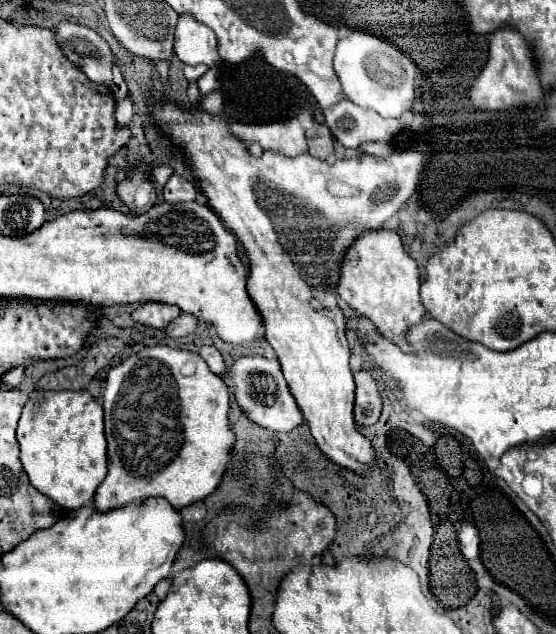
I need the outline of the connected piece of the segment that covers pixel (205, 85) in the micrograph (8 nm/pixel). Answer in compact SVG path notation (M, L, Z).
M214 66L204 76L200 76L198 86L200 86L200 94L208 94L210 90L214 90L218 86L218 68Z

